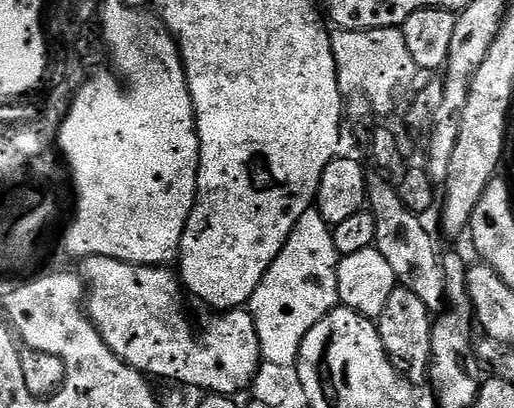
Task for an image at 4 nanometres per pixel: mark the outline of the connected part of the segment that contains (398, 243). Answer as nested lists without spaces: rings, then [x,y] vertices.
[[[374,176],[368,181],[368,212],[376,219],[374,245],[380,255],[388,259],[392,271],[396,271],[399,286],[418,295],[429,310],[441,310],[445,298],[445,273],[440,250],[434,246],[429,231],[422,226],[423,218],[406,206],[393,184]]]

